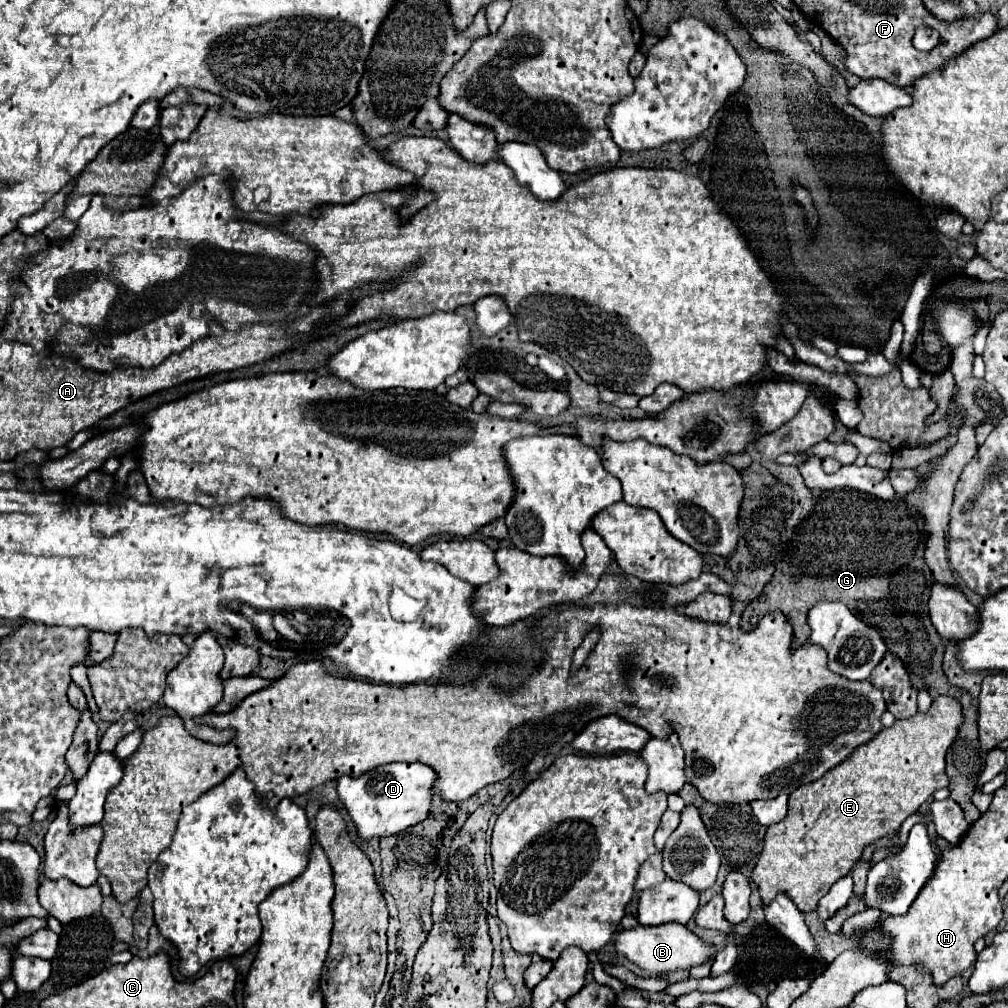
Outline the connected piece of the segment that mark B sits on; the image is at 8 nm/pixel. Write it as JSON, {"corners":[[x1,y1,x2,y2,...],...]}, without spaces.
{"corners":[[663,923,657,927,637,925,635,929,623,929,615,939,615,949,617,953,625,955,629,961,653,975,667,975,681,969,689,971,697,965,713,961,717,955,717,947,713,943,709,943,703,937,697,937,681,923]]}

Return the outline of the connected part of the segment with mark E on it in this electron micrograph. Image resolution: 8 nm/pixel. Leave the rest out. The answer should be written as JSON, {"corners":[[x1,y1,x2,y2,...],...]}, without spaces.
{"corners":[[941,695,927,713,897,719,821,779,793,791,787,817,767,827,765,847,753,869,761,901,769,903,783,891,803,913,813,911,831,885,853,869,865,845,897,831,937,789,947,787,945,755,961,725,961,703]]}

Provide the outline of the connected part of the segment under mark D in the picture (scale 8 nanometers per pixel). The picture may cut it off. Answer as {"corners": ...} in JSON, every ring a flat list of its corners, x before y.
{"corners":[[391,763,381,765,361,777,339,777,337,795,347,813,351,815,361,839,389,837,399,831,421,823,429,813,431,785,435,781,431,767,421,763]]}

